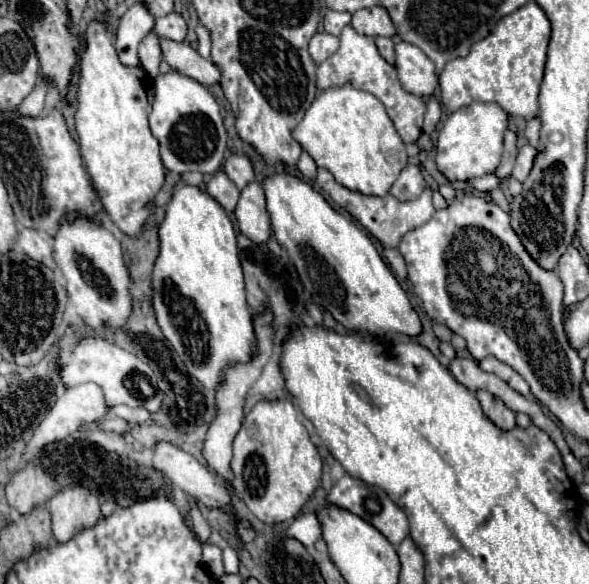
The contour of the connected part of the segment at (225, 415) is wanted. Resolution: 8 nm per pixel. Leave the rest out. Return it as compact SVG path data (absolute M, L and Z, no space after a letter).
M256 318L254 320L254 332L258 338L258 354L256 358L252 358L250 364L236 364L230 366L228 370L224 370L224 382L218 386L216 390L216 404L218 404L218 414L206 434L206 444L204 444L204 456L208 460L210 470L222 478L222 480L232 480L232 472L230 472L230 458L232 458L232 440L238 434L240 426L242 426L242 398L246 394L246 390L256 382L256 378L260 376L262 366L266 364L266 360L270 358L270 354L274 352L274 342L272 342L272 334L268 334L268 326L264 326L264 318Z

